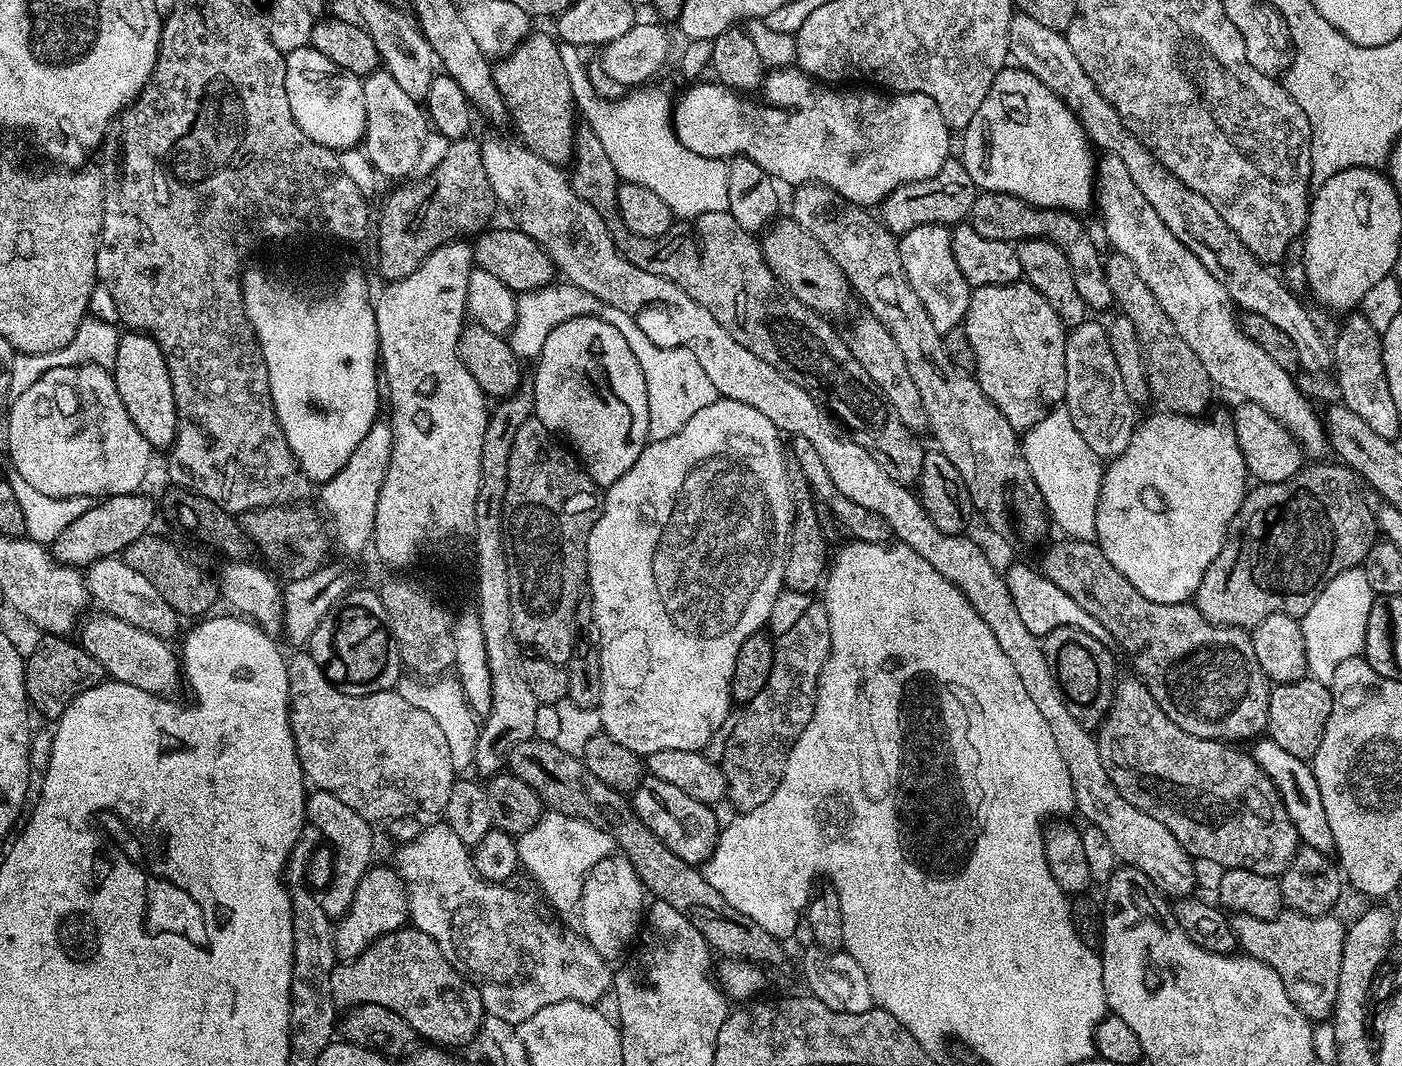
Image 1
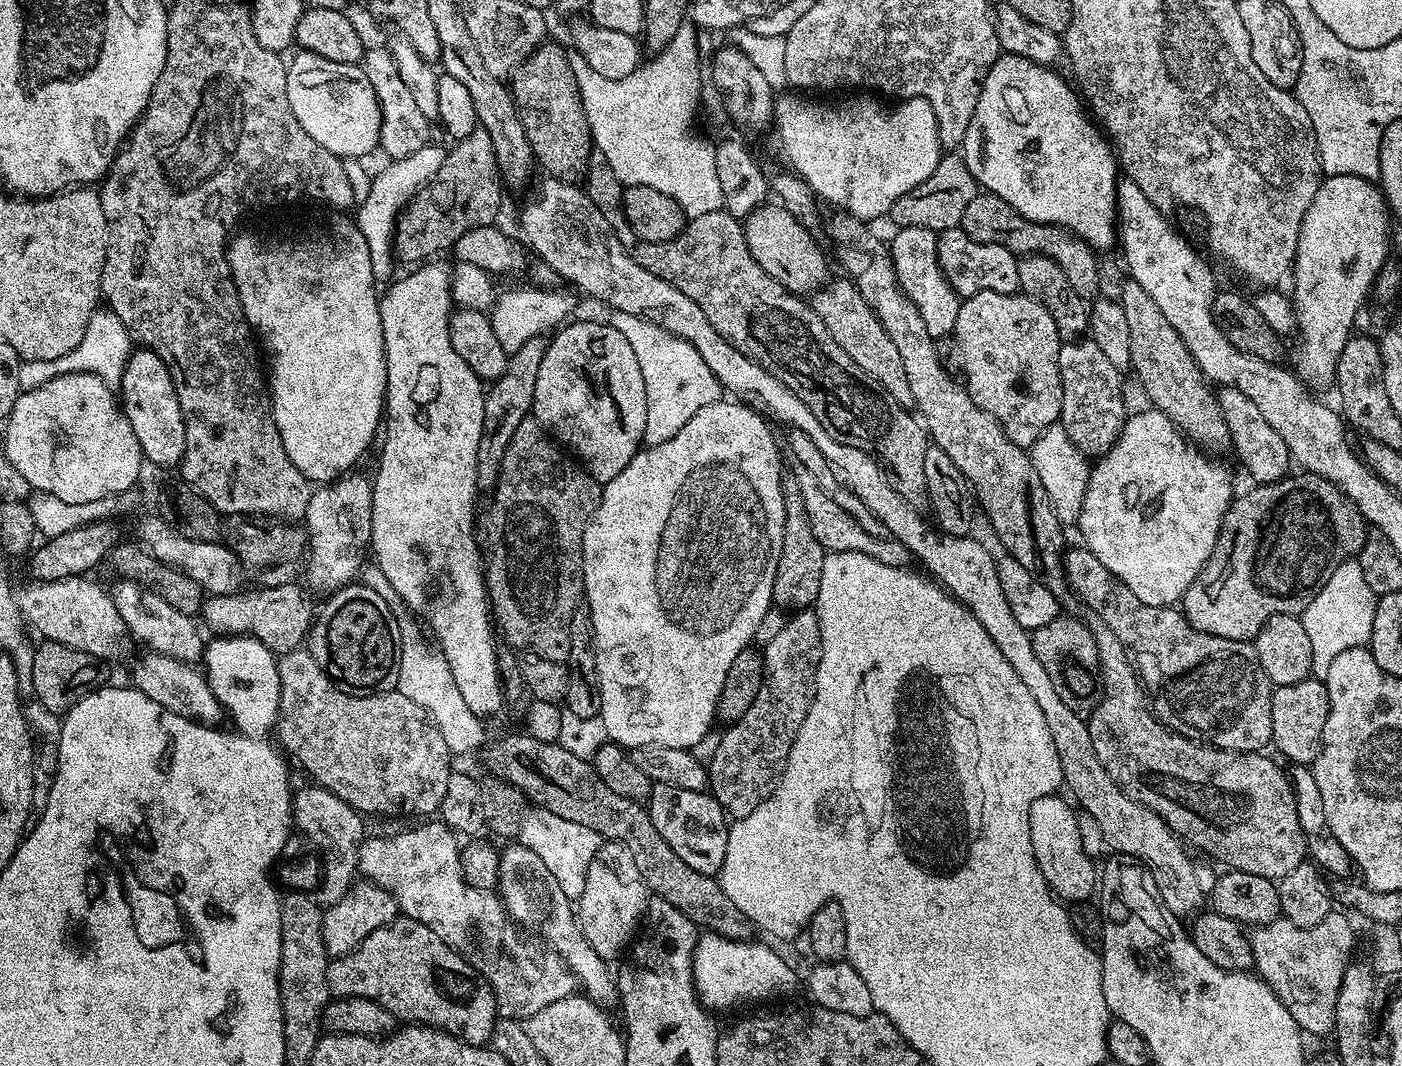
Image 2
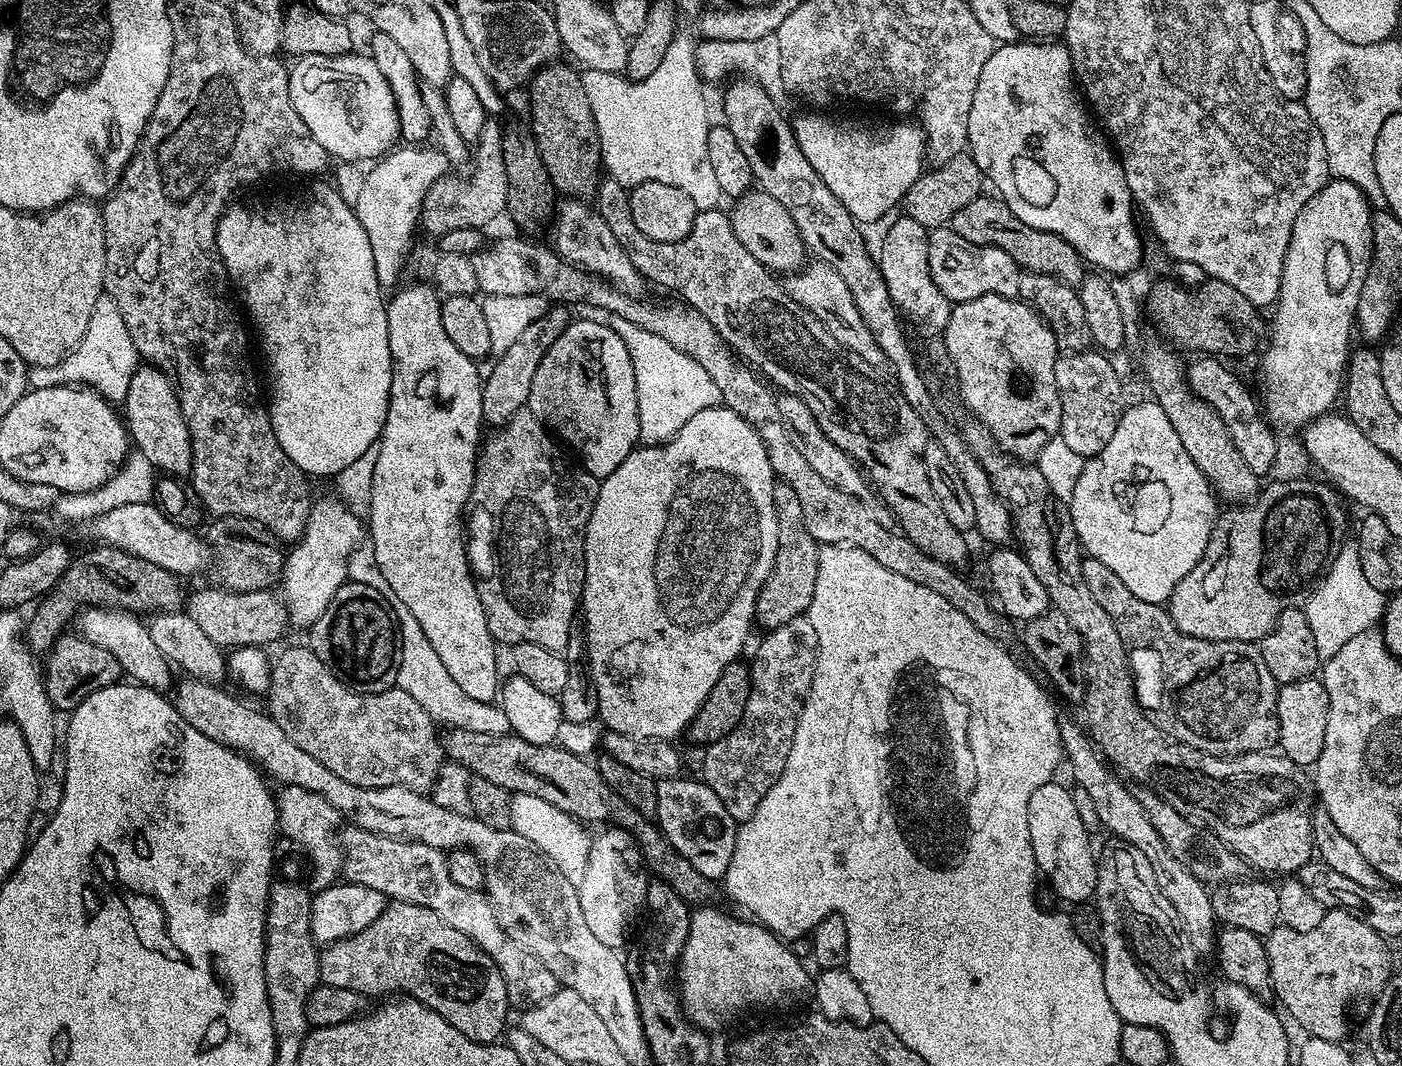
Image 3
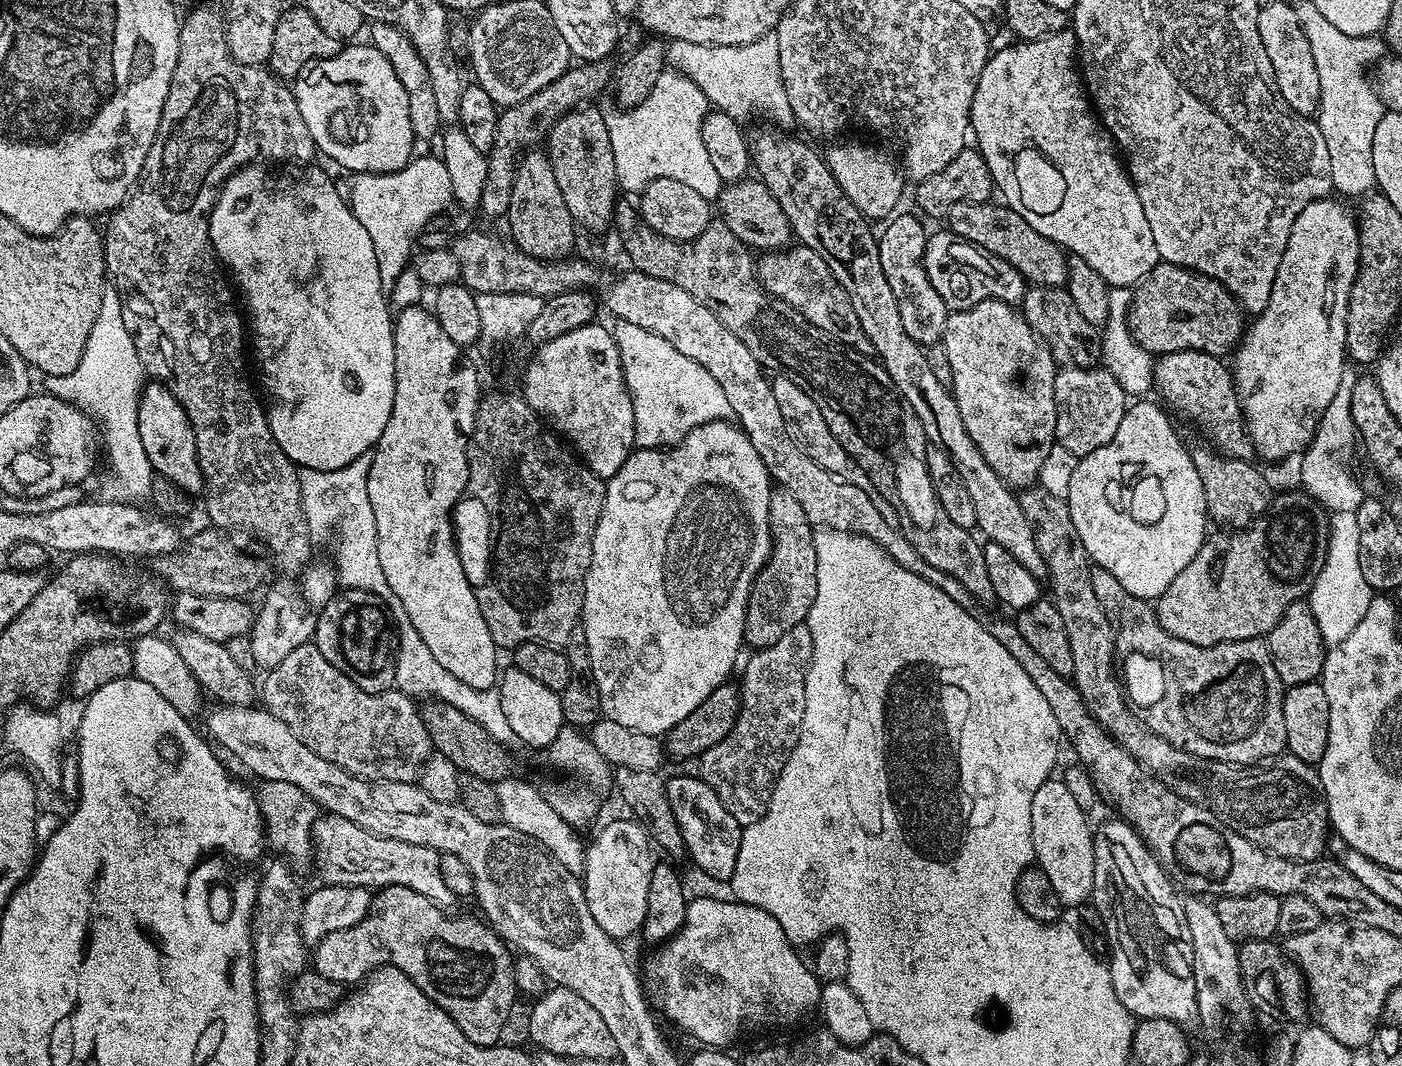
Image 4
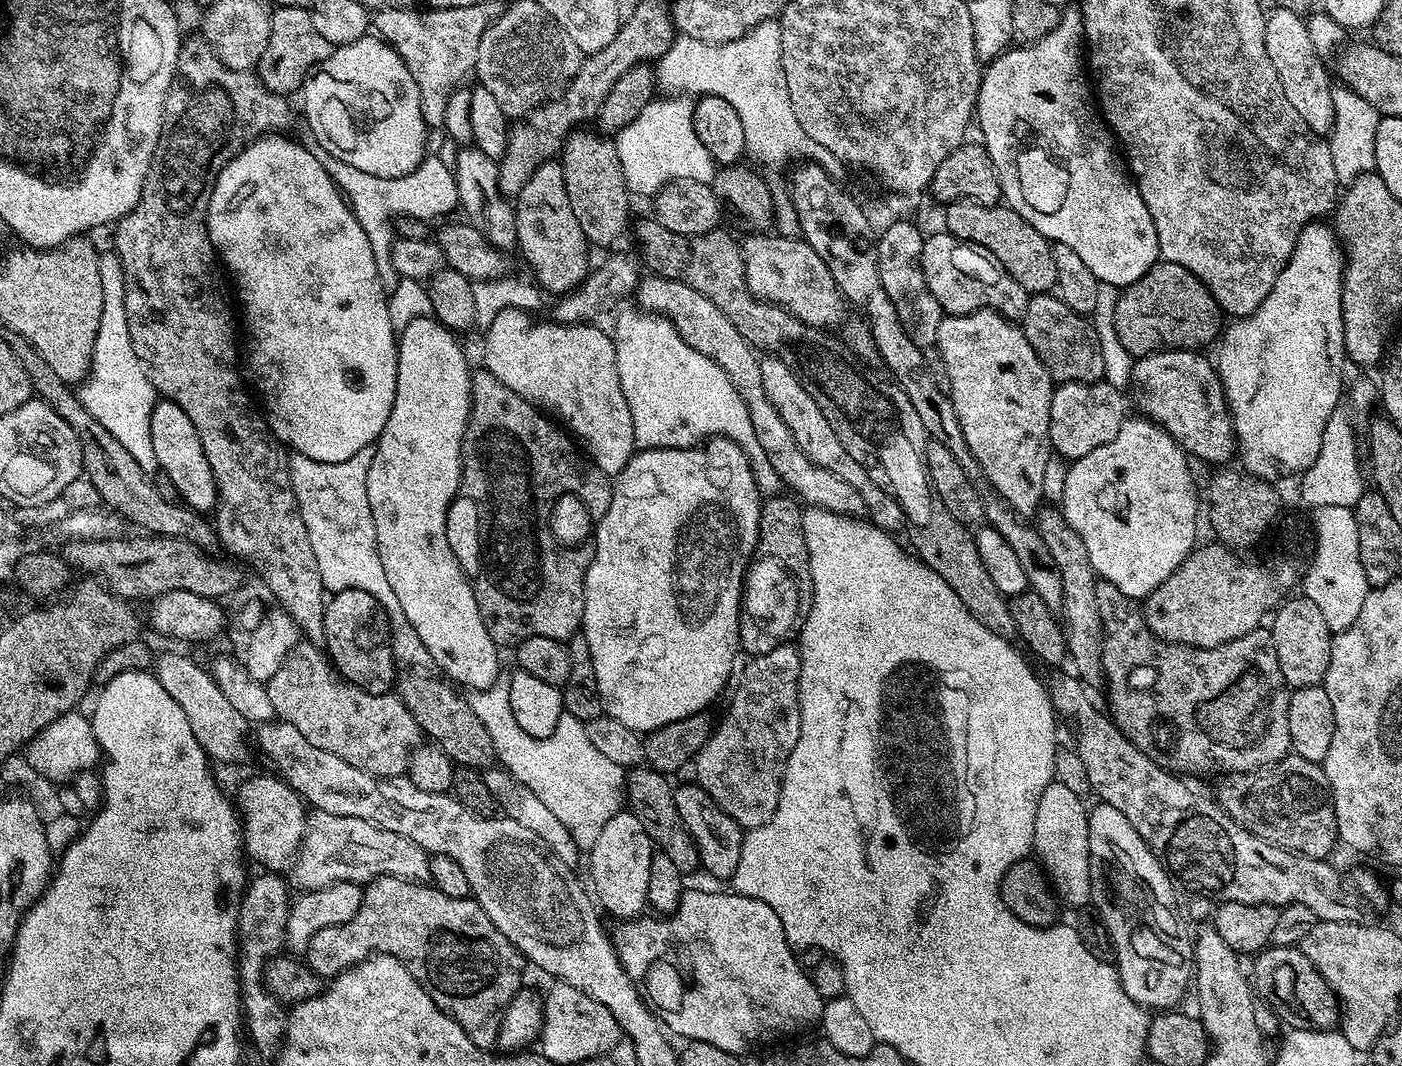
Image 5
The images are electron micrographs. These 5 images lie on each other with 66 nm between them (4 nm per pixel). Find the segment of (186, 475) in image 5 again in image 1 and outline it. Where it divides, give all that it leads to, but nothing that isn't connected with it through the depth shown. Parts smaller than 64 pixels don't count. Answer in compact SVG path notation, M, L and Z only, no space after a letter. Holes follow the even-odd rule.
M125 331L118 342L118 354L110 371L118 386L118 398L122 398L142 438L146 438L154 450L171 448L176 441L176 403L170 370L158 342L145 332Z

